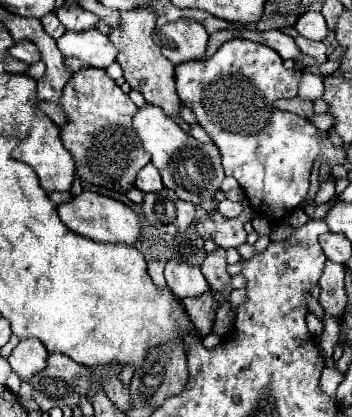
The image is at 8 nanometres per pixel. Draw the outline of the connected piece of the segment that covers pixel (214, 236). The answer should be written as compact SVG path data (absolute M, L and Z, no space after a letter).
M217 210L205 212L195 220L195 230L201 238L213 240L221 248L237 248L245 244L247 232L243 230L243 222L239 218L223 218Z

